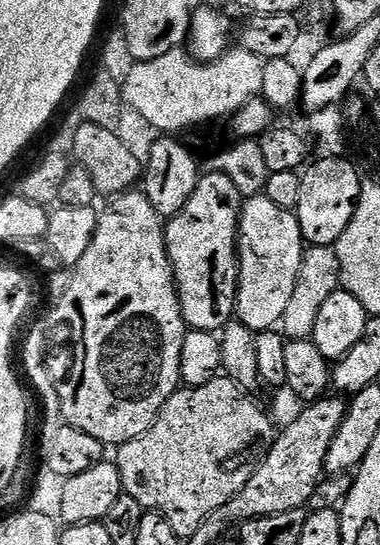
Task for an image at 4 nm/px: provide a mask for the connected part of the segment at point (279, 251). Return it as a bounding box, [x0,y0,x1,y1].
[235,195,304,335]

